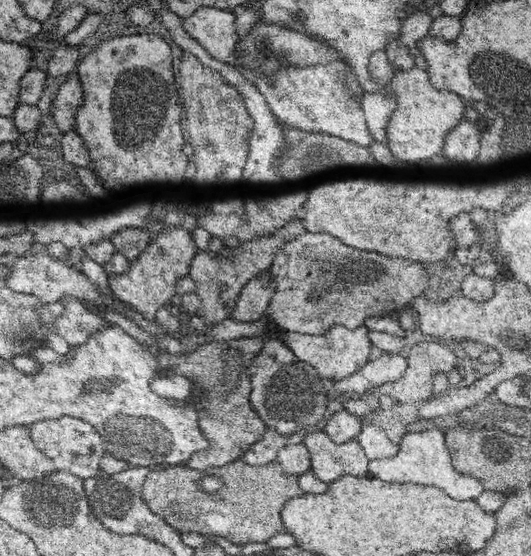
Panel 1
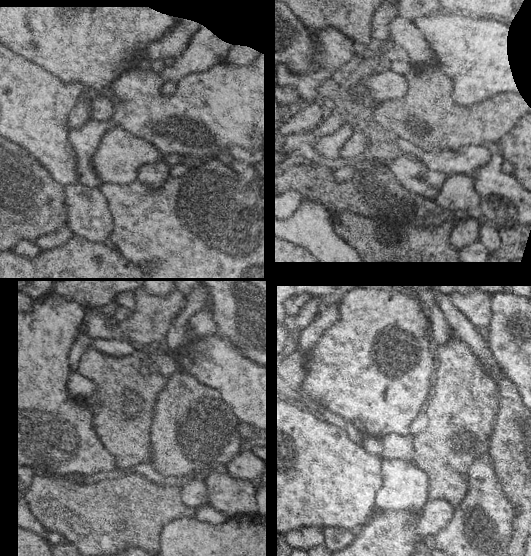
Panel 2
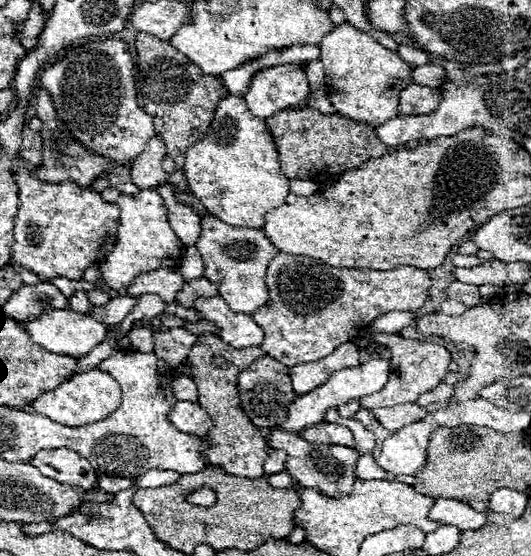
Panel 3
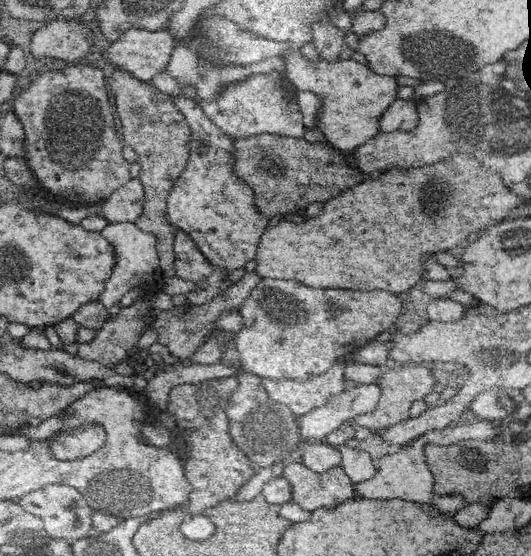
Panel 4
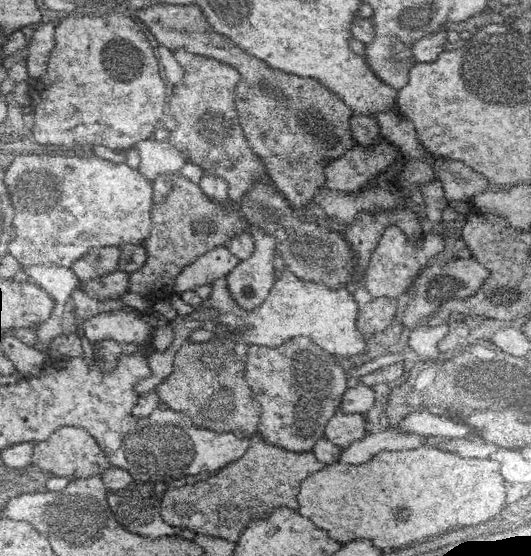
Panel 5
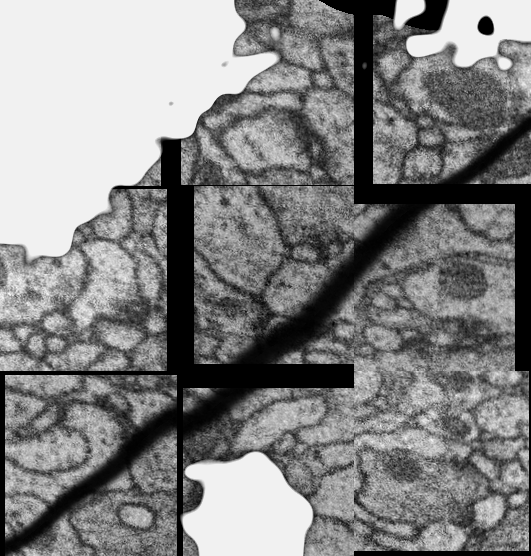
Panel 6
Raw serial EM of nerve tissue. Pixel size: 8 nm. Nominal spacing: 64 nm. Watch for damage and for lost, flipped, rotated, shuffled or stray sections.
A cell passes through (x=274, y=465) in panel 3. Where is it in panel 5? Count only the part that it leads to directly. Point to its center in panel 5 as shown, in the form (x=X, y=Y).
(x=325, y=451)

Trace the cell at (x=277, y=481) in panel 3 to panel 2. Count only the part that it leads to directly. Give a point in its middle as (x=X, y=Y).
(x=208, y=514)

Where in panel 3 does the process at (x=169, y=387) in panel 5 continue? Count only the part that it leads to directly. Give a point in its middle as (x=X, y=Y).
(x=241, y=449)

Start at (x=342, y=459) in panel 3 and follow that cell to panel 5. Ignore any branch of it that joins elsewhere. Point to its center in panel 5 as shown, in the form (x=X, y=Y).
(x=343, y=429)

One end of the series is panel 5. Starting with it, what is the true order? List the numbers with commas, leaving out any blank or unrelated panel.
5, 2, 1, 4, 6, 3

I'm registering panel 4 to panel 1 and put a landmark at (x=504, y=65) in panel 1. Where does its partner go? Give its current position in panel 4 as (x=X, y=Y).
(x=435, y=45)

